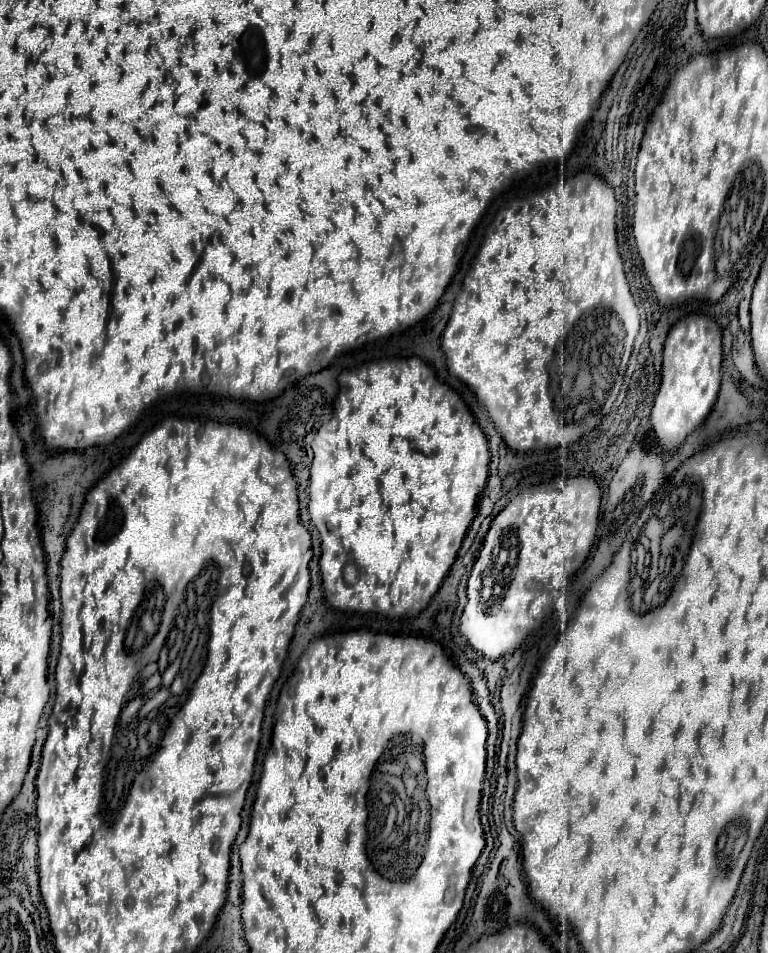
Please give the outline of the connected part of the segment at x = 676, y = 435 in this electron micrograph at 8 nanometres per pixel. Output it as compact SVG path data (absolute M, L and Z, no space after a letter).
M698 314L684 318L684 322L686 330L676 330L674 324L664 342L662 382L650 414L656 440L666 452L674 452L686 440L686 436L710 414L720 390L722 376L722 332L718 324L712 318Z

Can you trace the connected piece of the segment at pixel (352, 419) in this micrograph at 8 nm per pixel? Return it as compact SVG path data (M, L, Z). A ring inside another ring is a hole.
M416 356L369 362L359 368L345 370L340 374L338 382L340 382L340 392L338 392L336 404L334 404L332 418L320 426L320 430L316 432L314 442L312 442L314 460L312 460L312 468L310 468L310 490L308 490L310 492L310 504L308 504L310 520L316 526L320 540L322 540L320 572L322 572L324 594L334 608L342 608L342 610L378 612L388 618L416 616L420 610L424 610L428 606L430 598L436 594L442 580L446 578L446 574L460 550L464 534L476 516L476 502L488 480L488 464L490 464L488 438L482 432L482 428L476 424L474 416L470 414L470 410L462 402L462 398L450 386L440 382L434 370ZM346 564L354 564L358 568L358 580L354 584L348 584L344 580Z

